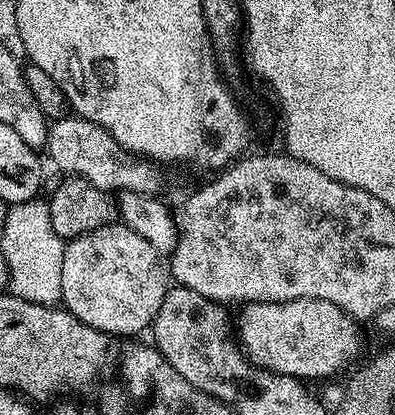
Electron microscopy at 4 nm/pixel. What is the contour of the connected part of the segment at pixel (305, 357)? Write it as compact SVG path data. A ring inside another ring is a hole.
M298 298L288 302L249 302L240 310L243 311L239 314L238 345L249 361L275 374L289 374L304 380L327 378L345 369L363 346L360 323L344 314L337 304L329 304L329 300Z

